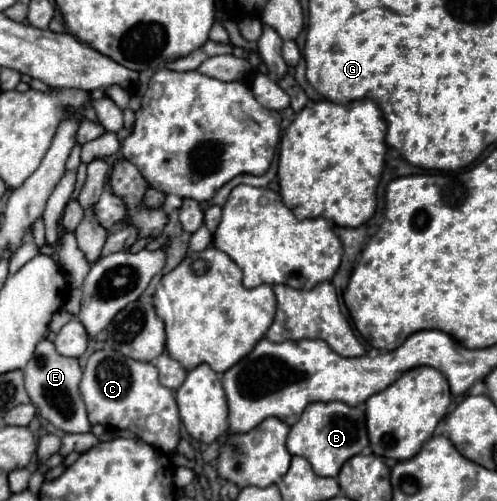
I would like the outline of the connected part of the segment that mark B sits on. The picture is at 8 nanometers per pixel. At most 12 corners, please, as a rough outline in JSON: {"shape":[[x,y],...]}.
{"shape":[[310,403],[286,449],[320,477],[368,447],[366,405]]}

